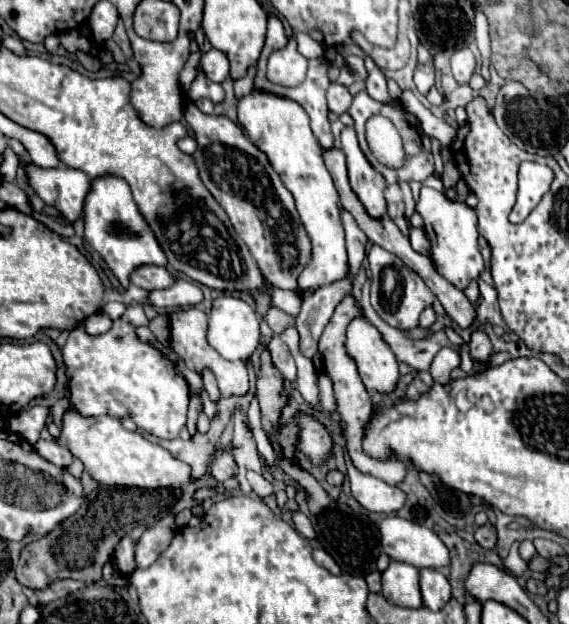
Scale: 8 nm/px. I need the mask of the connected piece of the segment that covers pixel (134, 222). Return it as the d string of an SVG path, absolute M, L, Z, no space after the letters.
M104 176L102 180L92 182L84 206L84 238L102 256L102 260L118 276L124 288L128 288L128 276L130 272L134 272L134 268L142 264L168 264L160 244L150 232L150 226L142 220L142 214L138 212L138 206L130 196L130 186L116 176Z

